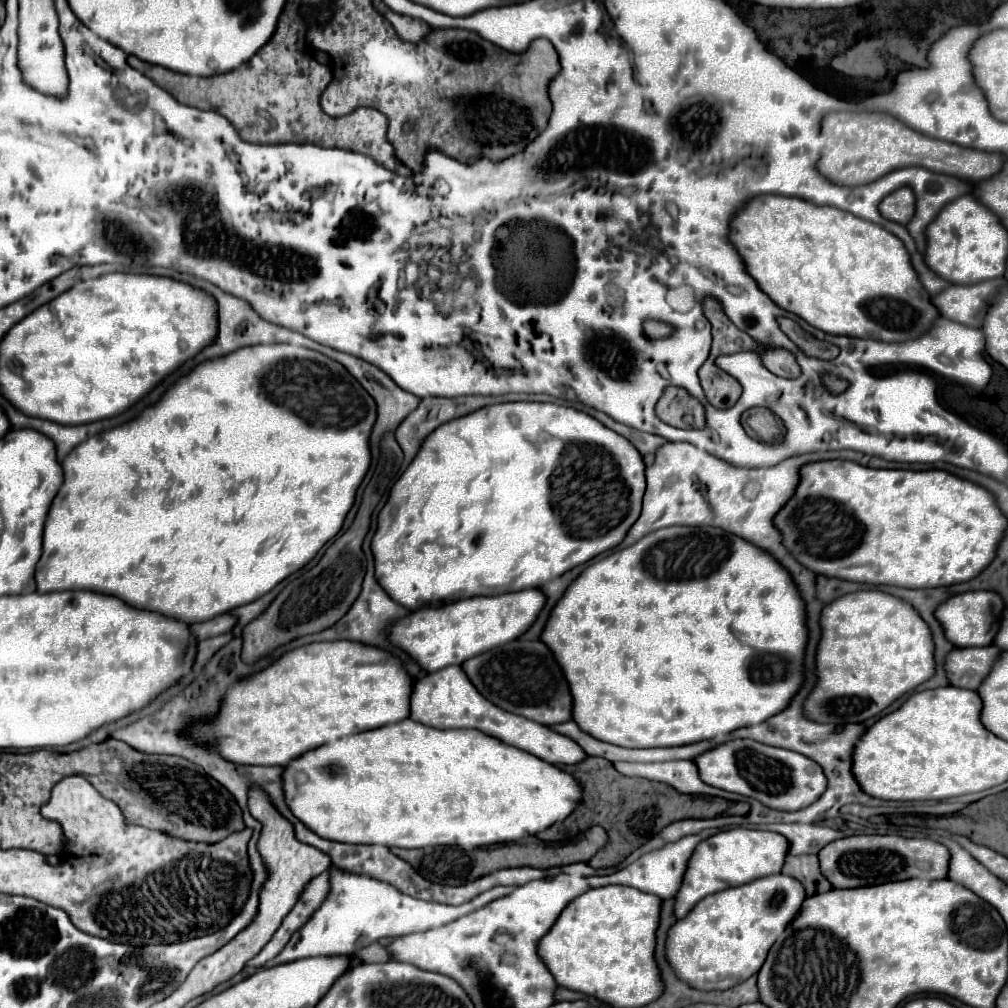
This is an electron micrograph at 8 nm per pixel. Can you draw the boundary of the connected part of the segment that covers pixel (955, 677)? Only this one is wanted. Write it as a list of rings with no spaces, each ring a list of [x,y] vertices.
[[[996,645],[974,647],[974,649],[954,649],[946,659],[946,671],[954,687],[978,689],[982,681],[992,671],[1002,649]]]

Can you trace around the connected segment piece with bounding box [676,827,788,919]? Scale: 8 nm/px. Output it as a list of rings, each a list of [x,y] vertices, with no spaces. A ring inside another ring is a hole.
[[[734,827],[704,839],[690,857],[690,865],[684,875],[682,889],[678,891],[676,897],[676,917],[684,919],[690,913],[690,909],[694,909],[694,905],[710,893],[718,893],[728,887],[738,887],[754,879],[780,873],[786,855],[788,855],[786,837],[772,831]]]

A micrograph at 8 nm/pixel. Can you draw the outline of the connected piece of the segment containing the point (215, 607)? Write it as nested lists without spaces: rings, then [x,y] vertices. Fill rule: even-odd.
[[[258,345],[238,349],[238,353],[230,353],[230,357],[218,357],[218,361],[202,363],[190,375],[182,377],[158,401],[158,405],[146,409],[142,417],[136,417],[128,425],[106,431],[104,437],[90,437],[78,449],[72,449],[70,457],[66,457],[66,461],[62,463],[64,483],[50,507],[44,527],[42,557],[36,565],[38,591],[50,593],[66,589],[90,589],[98,593],[108,593],[120,597],[132,607],[160,611],[162,615],[182,619],[190,625],[208,621],[216,615],[256,601],[272,591],[280,581],[308,565],[318,555],[318,551],[342,529],[346,513],[352,509],[356,501],[356,491],[362,485],[372,463],[370,435],[374,423],[374,399],[354,377],[350,377],[344,365],[328,359],[318,351],[294,345]]]

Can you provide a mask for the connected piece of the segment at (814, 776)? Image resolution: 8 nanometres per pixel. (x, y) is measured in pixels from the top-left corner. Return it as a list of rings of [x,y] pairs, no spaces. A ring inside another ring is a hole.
[[[732,739],[718,745],[712,751],[706,751],[694,759],[700,771],[700,779],[712,787],[740,793],[752,797],[762,805],[778,811],[800,811],[812,805],[826,791],[826,775],[822,767],[812,759],[770,745],[762,745],[750,739]]]

